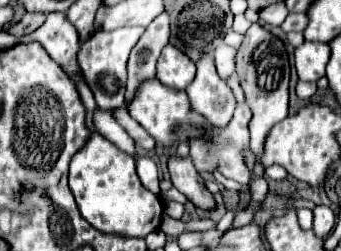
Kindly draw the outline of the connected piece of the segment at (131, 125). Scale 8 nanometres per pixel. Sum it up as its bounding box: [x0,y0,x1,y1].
[115,109,155,151]

